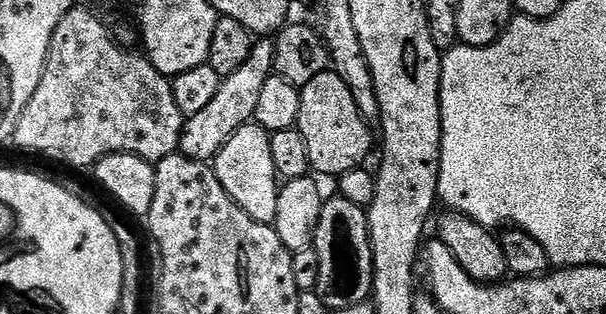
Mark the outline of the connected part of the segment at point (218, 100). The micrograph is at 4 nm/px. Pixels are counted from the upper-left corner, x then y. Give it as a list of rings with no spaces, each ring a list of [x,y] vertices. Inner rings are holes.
[[[259,38],[252,43],[249,58],[245,58],[244,64],[233,70],[233,74],[222,77],[219,81],[219,89],[217,94],[208,102],[205,107],[198,113],[186,117],[183,121],[183,133],[181,134],[181,142],[179,143],[178,155],[185,158],[193,158],[194,160],[202,160],[204,162],[214,161],[215,155],[225,146],[225,142],[229,142],[229,138],[233,138],[233,134],[237,134],[237,130],[241,130],[241,126],[252,123],[257,110],[257,101],[261,95],[261,89],[265,86],[265,82],[272,76],[275,70],[275,42],[271,38]]]

